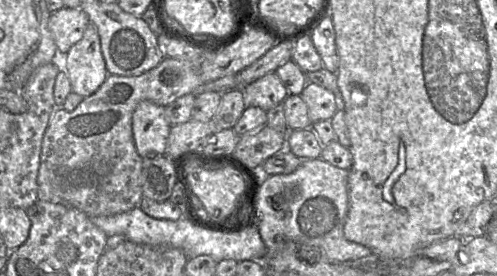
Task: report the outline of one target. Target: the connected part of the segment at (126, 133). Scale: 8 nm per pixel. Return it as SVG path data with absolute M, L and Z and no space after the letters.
M167 57L154 69L138 76L109 74L100 88L84 98L72 112L56 108L42 140L37 177L38 200L67 204L90 218L117 215L139 207L143 198L143 159L137 153L132 134L135 108L145 100L166 107L179 97L193 93L202 84L200 62Z

